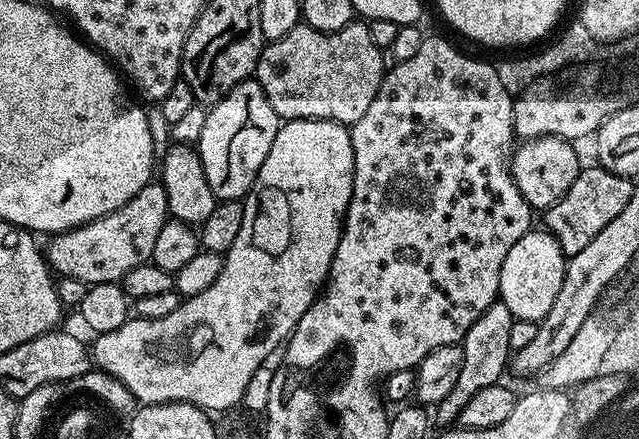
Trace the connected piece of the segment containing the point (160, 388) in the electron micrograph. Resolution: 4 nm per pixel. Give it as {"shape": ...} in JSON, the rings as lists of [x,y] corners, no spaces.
{"shape":[[[288,120],[279,127],[276,138],[268,150],[268,156],[260,166],[260,170],[254,179],[254,185],[244,197],[242,204],[242,221],[240,230],[232,242],[232,246],[224,254],[218,269],[218,275],[214,277],[203,292],[183,299],[179,307],[164,317],[155,320],[131,318],[125,324],[111,332],[104,332],[93,337],[92,360],[101,371],[106,372],[112,378],[124,382],[128,390],[133,394],[139,405],[148,404],[195,404],[197,408],[207,413],[215,414],[224,408],[230,408],[233,404],[243,403],[243,394],[248,386],[249,379],[256,369],[267,363],[269,356],[274,351],[285,345],[290,339],[291,332],[298,324],[298,320],[308,311],[320,295],[320,289],[325,285],[326,277],[330,275],[330,263],[336,254],[336,246],[342,237],[342,221],[346,219],[346,208],[350,205],[352,190],[354,189],[354,151],[350,141],[350,128],[344,124],[337,124],[334,120]]]}

